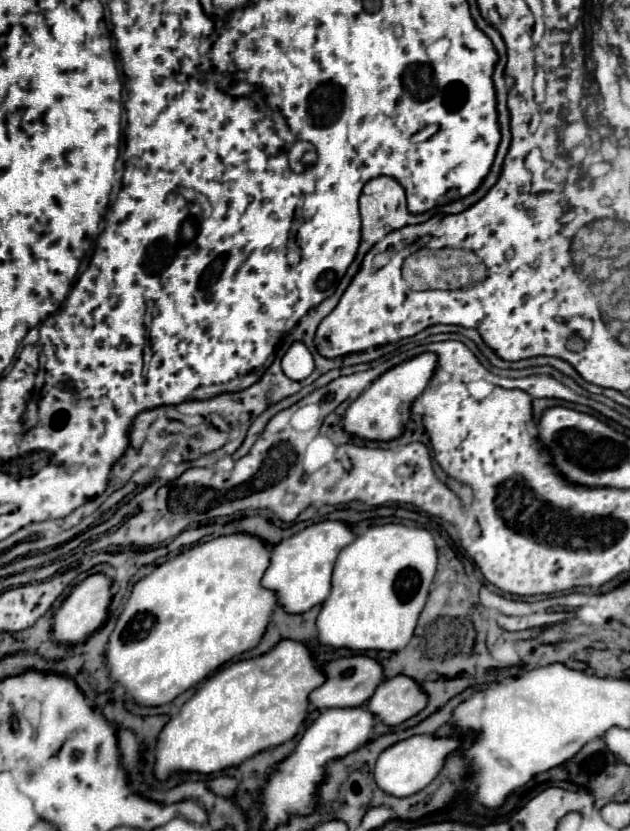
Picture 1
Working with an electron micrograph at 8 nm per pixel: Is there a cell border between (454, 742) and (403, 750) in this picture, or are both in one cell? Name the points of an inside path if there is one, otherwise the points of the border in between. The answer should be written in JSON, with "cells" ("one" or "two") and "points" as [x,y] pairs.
{"cells":"one","points":[[428,755]]}

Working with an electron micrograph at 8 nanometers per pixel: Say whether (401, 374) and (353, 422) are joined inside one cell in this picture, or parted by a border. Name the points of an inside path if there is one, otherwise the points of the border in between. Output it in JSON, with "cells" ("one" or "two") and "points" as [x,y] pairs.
{"cells":"one","points":[[366,401]]}

